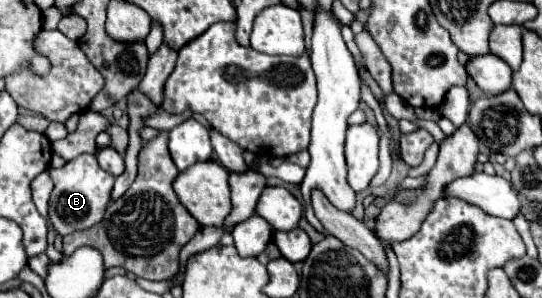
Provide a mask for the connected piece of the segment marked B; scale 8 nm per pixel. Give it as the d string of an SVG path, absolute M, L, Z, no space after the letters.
M83 153L75 159L67 161L59 169L49 169L49 173L55 183L51 199L49 199L49 217L51 217L51 223L57 233L69 235L77 229L89 229L103 219L105 207L111 201L115 175L101 169L95 155Z

